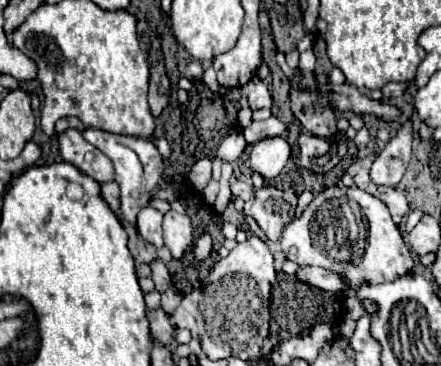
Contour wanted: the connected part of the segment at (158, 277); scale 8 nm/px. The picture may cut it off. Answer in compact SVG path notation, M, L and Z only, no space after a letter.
M160 259L152 261L150 267L152 267L152 279L154 279L154 285L156 285L156 291L164 293L164 291L170 287L170 275L168 275L168 269L164 267L164 263L162 263Z

